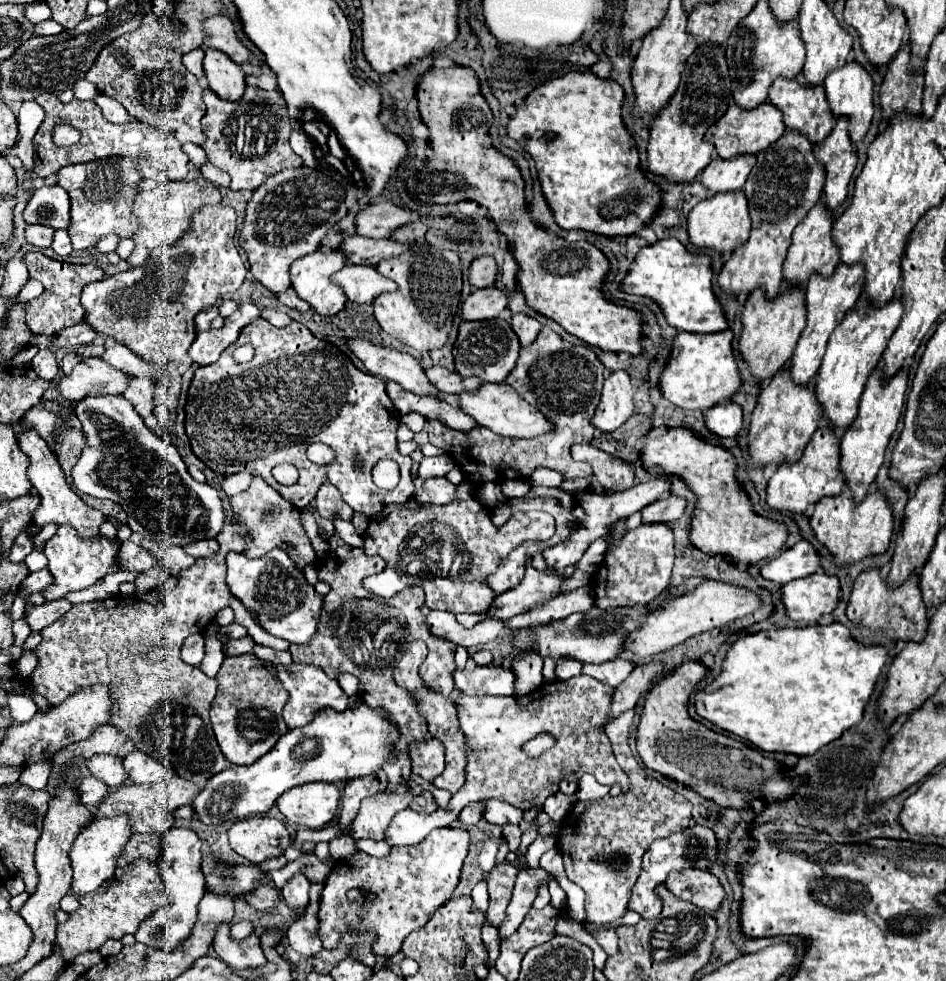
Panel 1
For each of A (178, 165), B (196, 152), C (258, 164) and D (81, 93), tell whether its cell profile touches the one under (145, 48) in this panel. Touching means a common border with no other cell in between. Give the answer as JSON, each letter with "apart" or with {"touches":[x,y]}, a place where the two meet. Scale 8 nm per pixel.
{"A":{"touches":[158,129]},"B":{"touches":[191,142]},"C":{"touches":[203,116]},"D":{"touches":[92,84]}}

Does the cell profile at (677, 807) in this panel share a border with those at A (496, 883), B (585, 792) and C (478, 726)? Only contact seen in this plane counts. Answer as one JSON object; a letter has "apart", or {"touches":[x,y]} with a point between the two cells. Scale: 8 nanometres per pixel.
{"A":"apart","B":{"touches":[591,800]},"C":{"touches":[617,760]}}

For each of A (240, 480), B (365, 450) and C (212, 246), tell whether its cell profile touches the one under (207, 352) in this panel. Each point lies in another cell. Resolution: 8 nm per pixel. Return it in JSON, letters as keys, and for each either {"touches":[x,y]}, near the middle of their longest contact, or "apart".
{"A":"apart","B":{"touches":[231,344]},"C":{"touches":[189,348]}}

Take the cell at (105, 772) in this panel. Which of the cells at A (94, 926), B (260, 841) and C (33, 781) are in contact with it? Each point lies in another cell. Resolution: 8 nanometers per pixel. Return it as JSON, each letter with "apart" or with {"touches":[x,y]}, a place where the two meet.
{"A":"apart","B":"apart","C":"apart"}

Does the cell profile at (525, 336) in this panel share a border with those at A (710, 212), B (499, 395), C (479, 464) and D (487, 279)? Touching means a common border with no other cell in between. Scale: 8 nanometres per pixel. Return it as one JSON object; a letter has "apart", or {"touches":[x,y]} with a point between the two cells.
{"A":"apart","B":"apart","C":{"touches":[533,340]},"D":"apart"}

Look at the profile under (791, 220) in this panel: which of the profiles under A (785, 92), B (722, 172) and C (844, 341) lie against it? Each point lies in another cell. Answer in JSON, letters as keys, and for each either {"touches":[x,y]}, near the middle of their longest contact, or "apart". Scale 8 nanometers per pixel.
{"A":{"touches":[802,134]},"B":{"touches":[749,172]},"C":"apart"}

